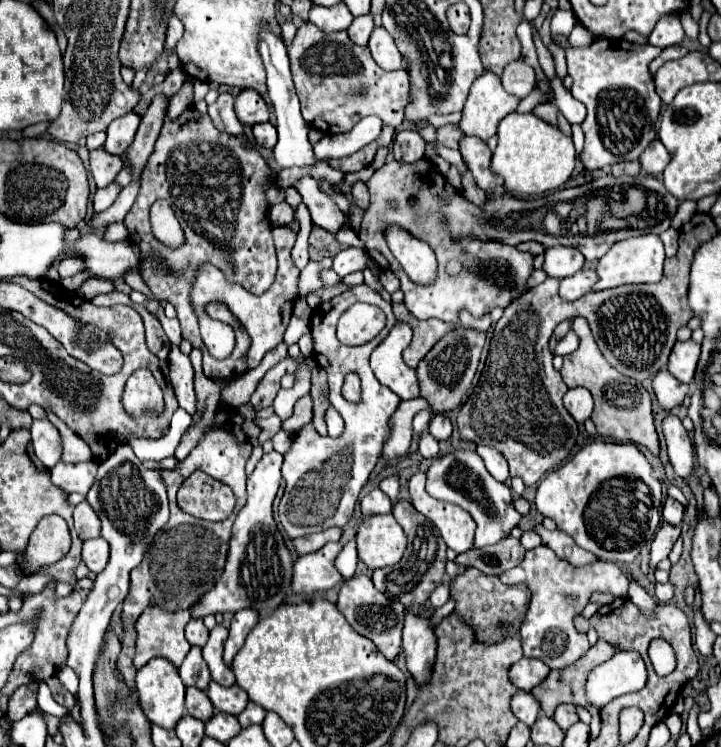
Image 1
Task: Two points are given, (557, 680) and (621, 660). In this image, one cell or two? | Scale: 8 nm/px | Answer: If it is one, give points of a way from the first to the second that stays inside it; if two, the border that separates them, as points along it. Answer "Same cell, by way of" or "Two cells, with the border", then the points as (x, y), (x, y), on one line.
Two cells, with the border (598, 711), (587, 700), (585, 684), (588, 675), (598, 665), (608, 661), (614, 655), (615, 650)

